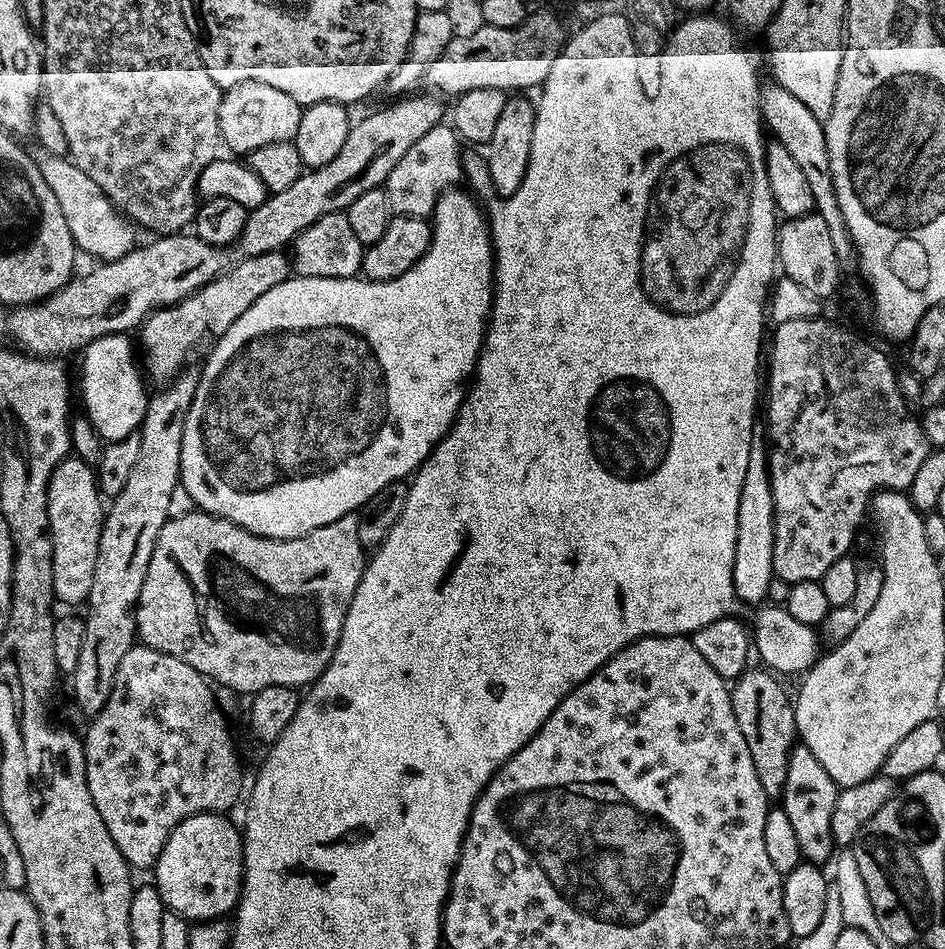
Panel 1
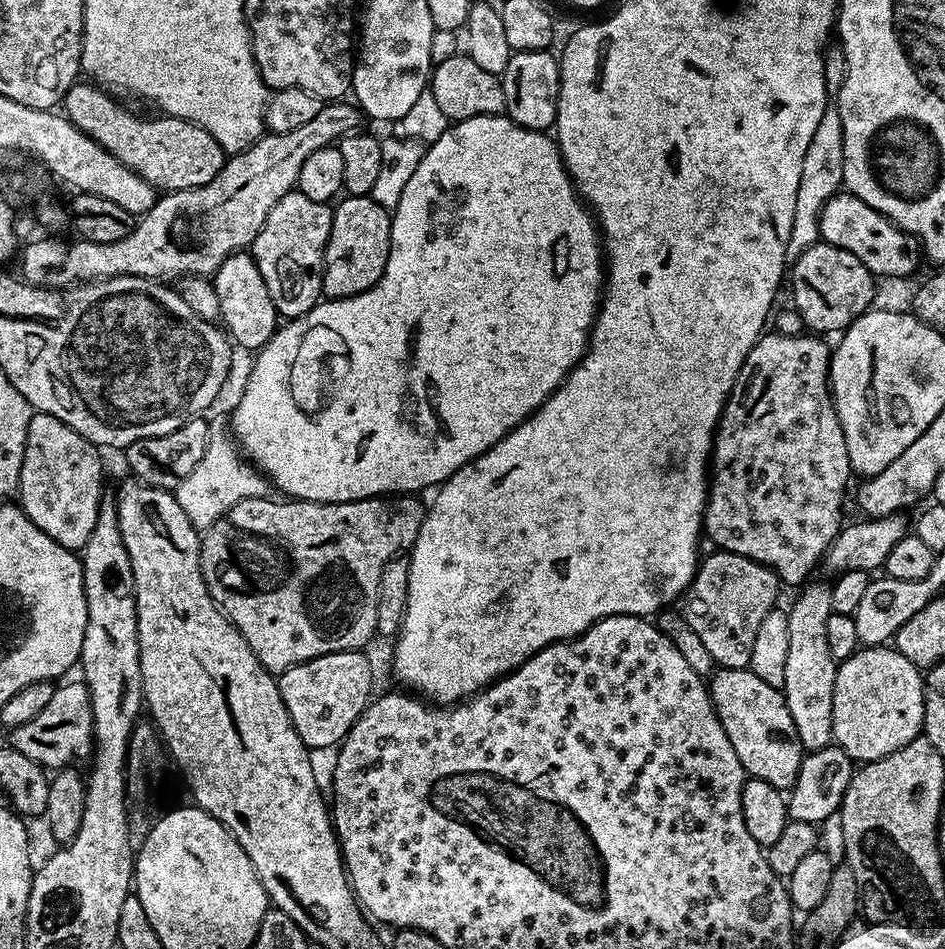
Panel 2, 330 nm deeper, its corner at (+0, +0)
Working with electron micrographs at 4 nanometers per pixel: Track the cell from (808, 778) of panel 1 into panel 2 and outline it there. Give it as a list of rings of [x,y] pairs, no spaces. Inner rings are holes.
[[[717,667],[710,677],[710,695],[714,710],[722,722],[722,730],[726,730],[726,738],[730,738],[730,746],[734,746],[734,754],[738,754],[738,762],[742,762],[745,773],[753,780],[770,782],[770,786],[781,790],[792,788],[806,752],[800,746],[800,739],[794,730],[794,718],[790,718],[783,691],[770,686],[770,682],[762,682],[762,678],[758,678],[758,674],[754,674],[749,667]]]

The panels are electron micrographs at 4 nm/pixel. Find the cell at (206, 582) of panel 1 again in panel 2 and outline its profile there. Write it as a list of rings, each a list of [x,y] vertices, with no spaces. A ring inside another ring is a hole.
[[[400,494],[395,498],[388,496],[371,496],[369,500],[355,500],[341,504],[323,504],[313,500],[294,500],[291,498],[276,498],[268,496],[246,498],[234,506],[218,522],[211,524],[200,537],[200,569],[204,575],[206,586],[210,590],[216,607],[227,616],[231,624],[239,630],[242,638],[254,650],[260,665],[267,672],[279,674],[298,666],[307,660],[318,658],[331,652],[351,652],[363,649],[376,636],[376,619],[378,618],[378,582],[382,582],[382,570],[386,570],[386,562],[390,562],[401,554],[407,553],[412,543],[418,538],[418,530],[424,521],[425,505],[419,504],[412,494]]]

